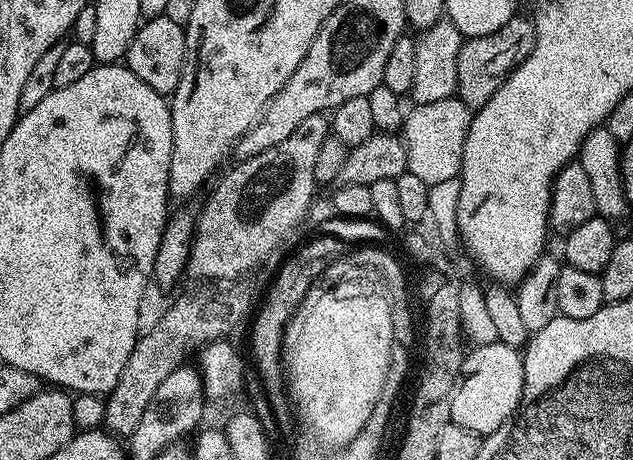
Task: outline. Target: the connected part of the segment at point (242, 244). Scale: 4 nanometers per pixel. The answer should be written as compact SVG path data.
M311 115L286 141L278 141L278 145L270 145L270 149L237 162L237 167L228 172L225 170L215 180L216 188L195 218L196 233L192 236L187 274L196 279L240 281L236 279L262 266L279 249L288 231L303 221L312 194L318 190L314 161L329 134L329 116Z

